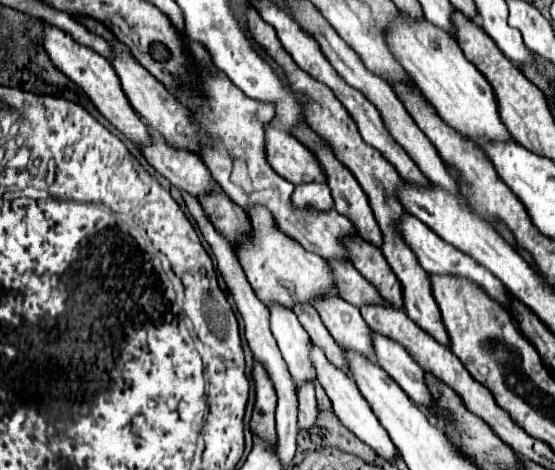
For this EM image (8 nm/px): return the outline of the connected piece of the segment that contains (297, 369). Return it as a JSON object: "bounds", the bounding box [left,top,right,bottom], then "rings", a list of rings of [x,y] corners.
{"bounds":[268,306,314,382],"rings":[[[268,306],[270,310],[270,326],[272,334],[278,342],[278,348],[282,352],[284,362],[288,364],[288,370],[296,382],[302,380],[314,380],[312,374],[312,362],[308,362],[308,346],[310,338],[300,326],[296,314],[290,308],[284,306]]]}

